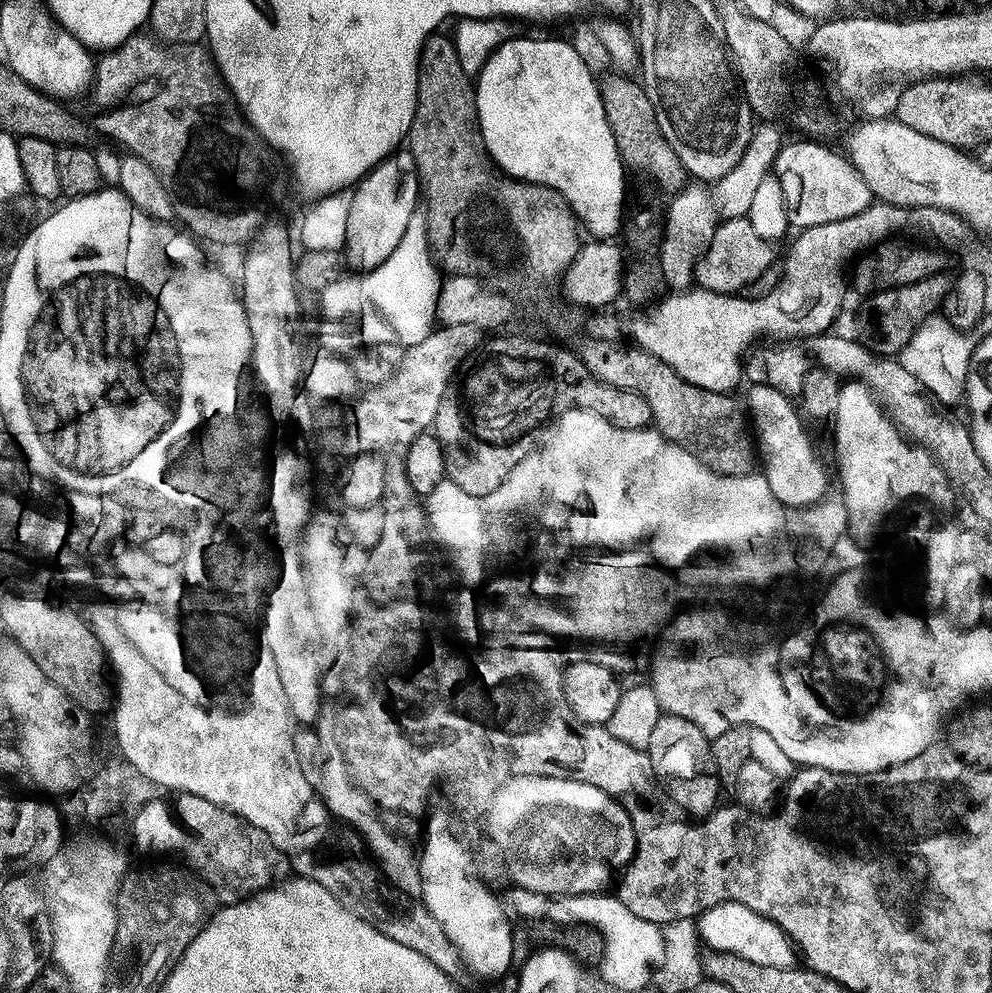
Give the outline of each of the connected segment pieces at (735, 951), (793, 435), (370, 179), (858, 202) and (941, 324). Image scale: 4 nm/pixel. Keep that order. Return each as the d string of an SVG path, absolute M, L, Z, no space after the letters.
M726 902L701 912L698 917L699 939L713 953L737 956L760 966L793 967L794 945L770 920L738 902Z
M752 384L749 389L750 390L748 392L748 408L746 404L746 412L747 415L750 417L750 428L751 431L754 433L755 443L758 445L759 459L760 456L762 459L764 459L764 467L762 467L762 473L764 474L767 482L769 482L770 484L770 490L774 494L774 498L776 498L778 503L783 504L784 507L788 510L794 510L794 508L800 508L799 510L808 510L812 508L813 506L819 504L820 501L823 501L825 499L826 493L829 491L829 489L827 490L828 476L826 473L824 473L824 468L822 465L820 465L820 460L818 457L816 457L815 450L812 449L812 440L810 437L808 437L808 432L806 429L804 429L803 422L800 421L800 418L802 419L801 413L797 411L796 408L795 410L792 409L793 401L789 399L789 397L784 396L778 390L774 390L768 384Z
M397 150L364 175L364 179L355 185L348 202L348 216L344 219L344 242L342 256L349 269L357 273L369 272L372 268L382 266L398 242L402 242L402 234L406 234L406 226L410 218L418 210L419 181L416 179L416 163L406 150Z
M804 138L801 144L785 143L774 161L774 175L782 186L784 215L796 230L813 228L826 222L838 222L858 214L873 203L872 191L851 164L840 160L828 148L811 144Z
M933 314L920 325L920 329L912 335L910 342L906 342L899 354L900 364L906 366L906 370L918 378L920 387L941 405L956 404L959 400L961 403L965 399L974 344L964 336L967 335L949 324L943 315Z

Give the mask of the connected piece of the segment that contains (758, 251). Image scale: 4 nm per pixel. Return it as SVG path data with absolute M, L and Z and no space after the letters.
M748 219L720 220L712 240L694 265L695 283L697 280L700 283L697 285L706 292L739 293L751 286L767 268L773 267L772 248L771 243L754 234Z

